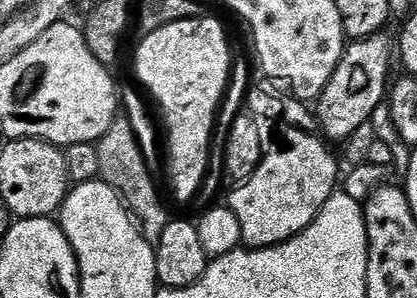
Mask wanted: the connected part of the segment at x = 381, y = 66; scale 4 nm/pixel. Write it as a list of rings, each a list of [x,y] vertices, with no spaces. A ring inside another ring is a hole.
[[[378,34],[368,36],[366,40],[350,43],[341,56],[335,74],[331,74],[331,82],[327,82],[321,99],[316,101],[317,116],[321,119],[320,131],[330,141],[349,140],[359,126],[372,121],[375,110],[386,99],[387,89],[391,84],[391,79],[389,80],[391,44],[390,41],[388,44],[383,37],[384,35]]]

